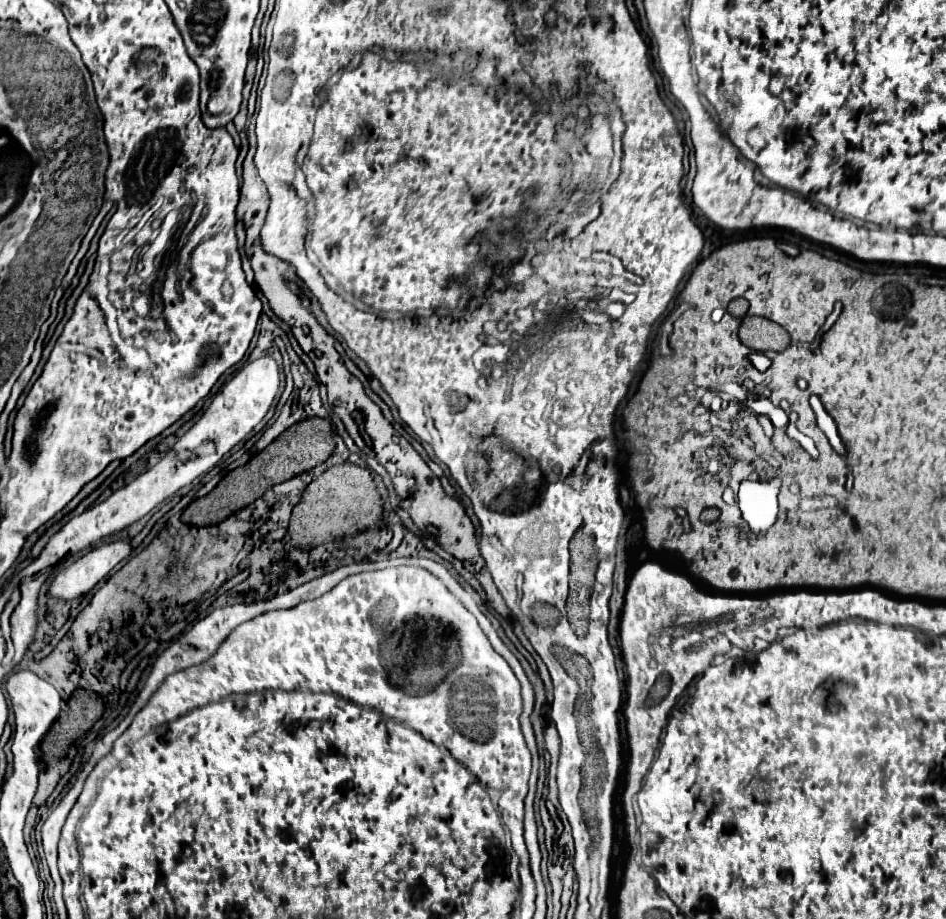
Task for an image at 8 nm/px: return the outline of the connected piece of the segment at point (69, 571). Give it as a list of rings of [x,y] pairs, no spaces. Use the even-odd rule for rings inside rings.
[[[113,540],[109,544],[87,550],[67,568],[59,570],[49,586],[49,596],[55,600],[75,600],[91,592],[99,580],[103,580],[115,564],[131,554],[131,540]]]

